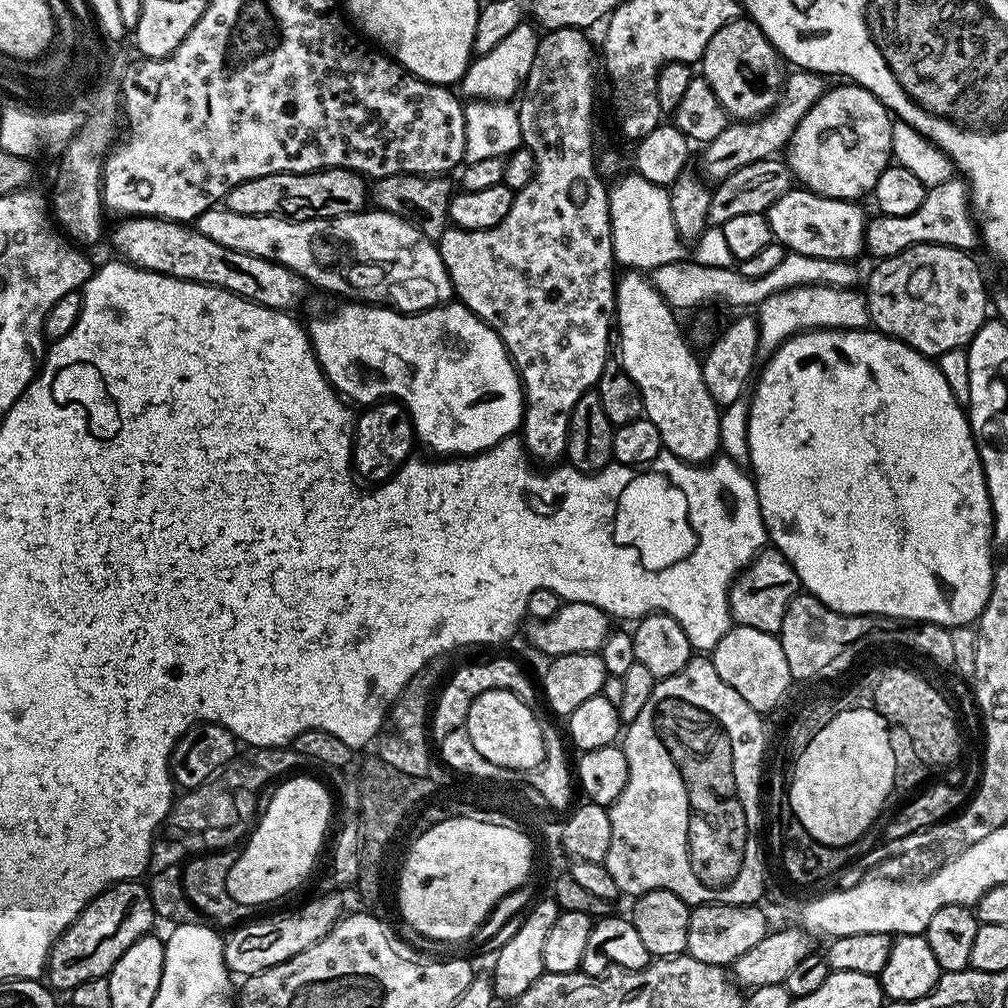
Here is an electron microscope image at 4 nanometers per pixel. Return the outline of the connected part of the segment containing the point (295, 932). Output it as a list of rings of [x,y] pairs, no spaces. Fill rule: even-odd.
[[[320,896],[317,900],[310,901],[301,912],[288,912],[285,916],[272,916],[269,920],[253,919],[251,922],[241,923],[235,929],[237,932],[224,941],[224,961],[228,971],[240,978],[257,976],[270,966],[278,966],[294,958],[294,954],[302,954],[302,950],[321,940],[345,912],[342,897]]]

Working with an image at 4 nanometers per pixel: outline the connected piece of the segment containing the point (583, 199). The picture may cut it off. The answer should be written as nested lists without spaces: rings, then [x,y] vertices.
[[[560,28],[554,29],[552,31],[545,31],[543,35],[539,37],[537,42],[537,53],[534,54],[533,65],[530,67],[530,72],[526,79],[522,82],[522,95],[519,97],[520,104],[518,103],[518,111],[520,113],[520,138],[523,147],[530,150],[530,154],[536,160],[536,173],[530,178],[530,182],[526,182],[526,186],[522,186],[513,195],[512,205],[510,210],[506,214],[506,218],[502,218],[502,222],[498,222],[498,226],[490,226],[486,230],[466,230],[465,228],[458,228],[455,226],[445,227],[444,233],[440,235],[438,241],[438,247],[440,253],[442,254],[442,262],[446,266],[446,270],[450,274],[450,282],[452,283],[452,291],[454,293],[455,299],[459,303],[463,304],[464,307],[468,308],[473,312],[474,315],[478,317],[482,322],[486,322],[493,328],[498,334],[498,338],[502,338],[502,342],[506,346],[508,351],[508,357],[511,358],[513,366],[516,367],[516,373],[520,375],[520,382],[524,389],[524,418],[522,421],[522,439],[525,448],[528,450],[528,455],[533,461],[539,462],[541,465],[548,464],[547,466],[552,466],[557,463],[556,460],[565,455],[568,446],[568,427],[570,426],[570,413],[574,410],[574,406],[578,402],[578,398],[582,398],[584,392],[590,392],[595,389],[596,385],[600,382],[600,375],[602,370],[606,365],[608,365],[610,359],[610,353],[608,353],[608,339],[613,339],[614,336],[614,317],[616,314],[616,282],[617,277],[612,276],[612,268],[614,269],[614,257],[612,254],[612,223],[610,222],[610,206],[608,205],[608,193],[609,189],[604,188],[605,177],[602,175],[598,167],[598,156],[597,153],[592,153],[592,95],[596,92],[596,72],[592,69],[592,44],[588,41],[589,33],[583,28]]]

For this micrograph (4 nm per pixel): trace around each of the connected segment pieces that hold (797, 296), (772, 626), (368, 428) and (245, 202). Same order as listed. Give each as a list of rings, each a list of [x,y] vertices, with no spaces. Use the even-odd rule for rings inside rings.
[[[807,284],[775,292],[758,305],[755,313],[760,327],[760,352],[771,354],[789,336],[810,332],[818,328],[863,328],[869,327],[868,301],[863,291],[856,288],[835,288],[825,284]]]
[[[765,546],[732,581],[732,588],[728,592],[728,609],[739,627],[776,634],[782,626],[782,618],[786,618],[786,606],[790,606],[801,588],[794,566],[790,566],[790,562],[775,546]]]
[[[381,400],[363,409],[355,417],[356,431],[352,438],[352,466],[357,477],[365,476],[368,482],[383,482],[393,475],[405,460],[413,455],[412,444],[416,430],[404,405],[398,400]]]
[[[320,168],[317,172],[279,172],[250,178],[250,182],[242,182],[227,192],[222,204],[234,210],[234,214],[282,216],[290,220],[329,220],[365,211],[369,200],[370,188],[360,173],[351,172],[348,168]]]

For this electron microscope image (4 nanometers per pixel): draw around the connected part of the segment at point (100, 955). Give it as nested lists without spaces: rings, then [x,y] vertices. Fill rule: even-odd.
[[[123,880],[120,884],[112,885],[95,896],[54,942],[46,965],[47,983],[56,990],[71,990],[90,978],[107,976],[114,962],[118,962],[118,958],[122,958],[122,954],[126,954],[126,950],[130,950],[138,938],[153,931],[152,923],[157,923],[157,920],[147,883]]]

